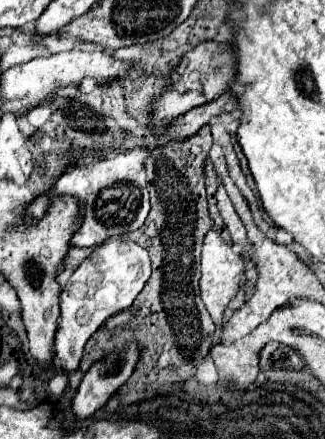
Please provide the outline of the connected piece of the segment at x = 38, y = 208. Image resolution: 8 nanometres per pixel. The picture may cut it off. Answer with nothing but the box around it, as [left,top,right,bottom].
[29,196,49,218]

